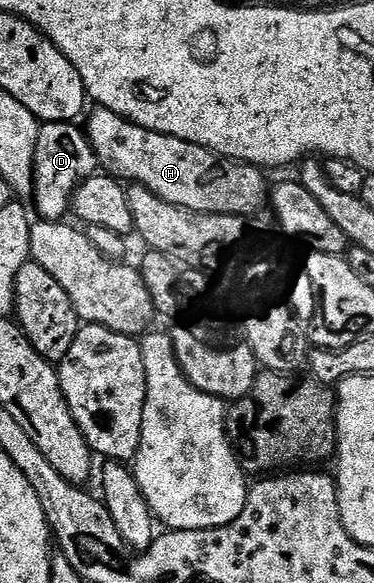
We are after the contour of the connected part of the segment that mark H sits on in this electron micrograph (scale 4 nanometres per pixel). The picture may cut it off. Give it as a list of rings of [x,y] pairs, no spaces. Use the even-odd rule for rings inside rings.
[[[98,106],[90,109],[86,117],[85,131],[93,146],[95,156],[99,159],[99,168],[120,181],[131,184],[143,184],[157,198],[169,202],[178,208],[190,212],[205,212],[209,216],[242,216],[254,217],[259,207],[266,205],[269,200],[269,183],[264,169],[254,164],[241,164],[237,160],[225,160],[210,152],[207,148],[197,146],[193,142],[185,142],[181,138],[173,138],[169,134],[151,132],[127,120],[121,114],[113,114],[113,110]]]

